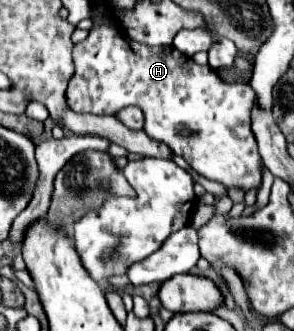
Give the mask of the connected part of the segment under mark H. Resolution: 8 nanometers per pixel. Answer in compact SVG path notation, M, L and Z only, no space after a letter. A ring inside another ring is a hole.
M93 23L89 37L83 43L77 43L73 49L75 75L67 87L69 107L77 113L91 115L117 115L123 107L135 105L145 115L145 133L149 137L163 141L175 155L181 155L199 175L205 179L217 181L227 189L243 189L245 193L261 187L263 161L257 149L257 141L251 131L251 105L255 93L245 83L223 83L215 69L209 65L199 65L191 57L177 53L169 47L149 47L125 37L121 29L109 23Z

